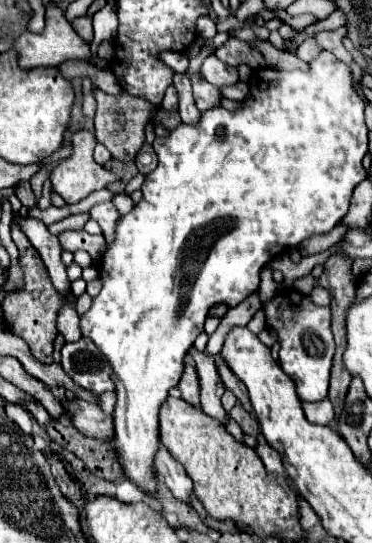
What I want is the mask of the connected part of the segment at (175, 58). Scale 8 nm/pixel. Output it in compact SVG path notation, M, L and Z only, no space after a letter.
M164 51L160 54L159 59L171 67L175 72L185 73L189 67L189 59L181 53L173 51Z

